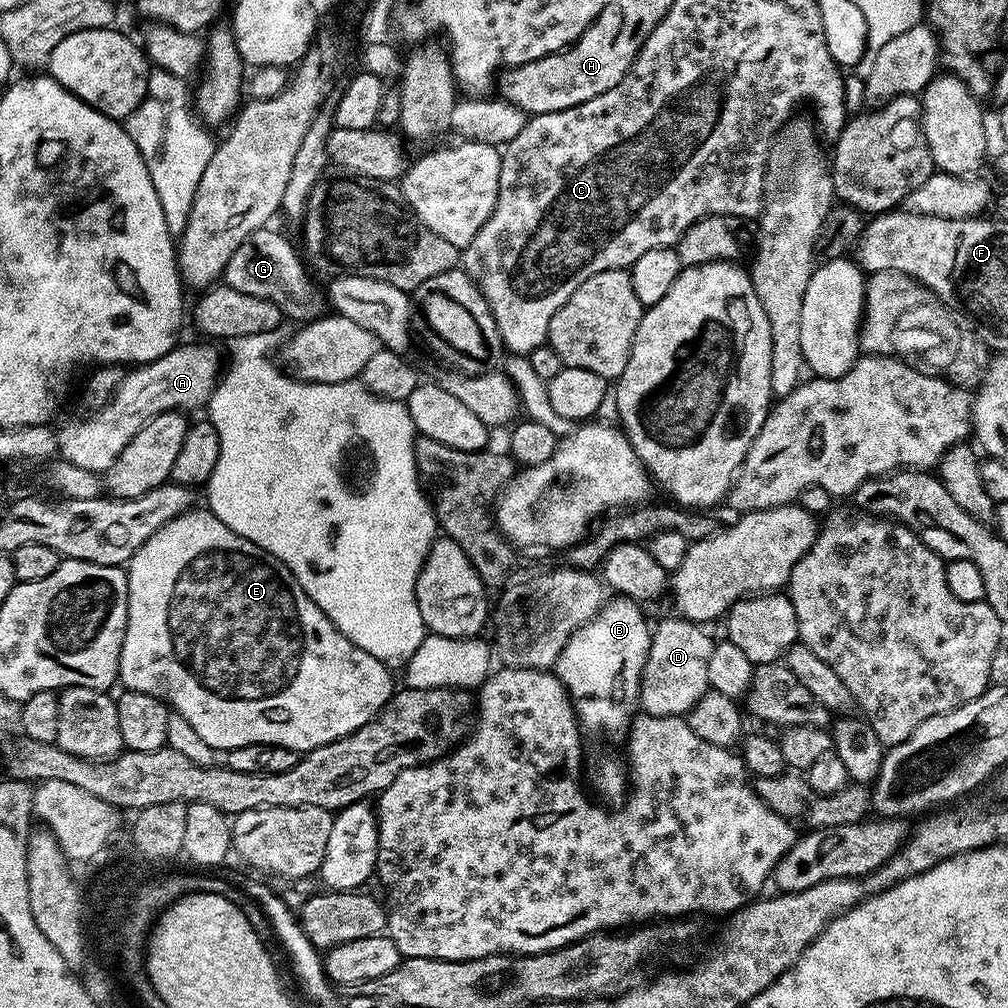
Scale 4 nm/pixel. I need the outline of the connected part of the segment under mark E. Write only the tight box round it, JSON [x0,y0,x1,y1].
[119,510,394,753]

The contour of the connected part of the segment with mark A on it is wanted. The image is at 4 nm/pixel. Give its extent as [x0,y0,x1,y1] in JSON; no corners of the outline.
[56,343,222,474]

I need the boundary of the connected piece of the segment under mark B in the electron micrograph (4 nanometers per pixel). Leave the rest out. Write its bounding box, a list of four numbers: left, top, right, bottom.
[555,595,652,736]

